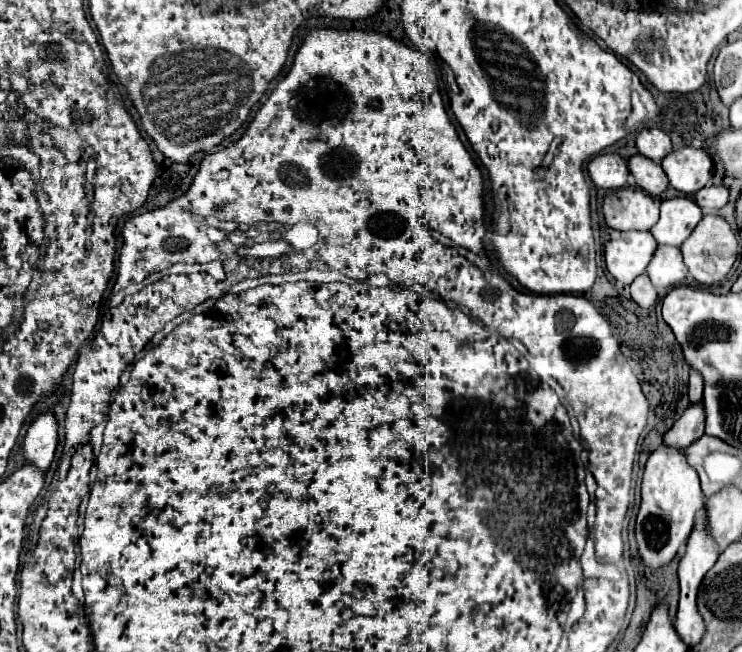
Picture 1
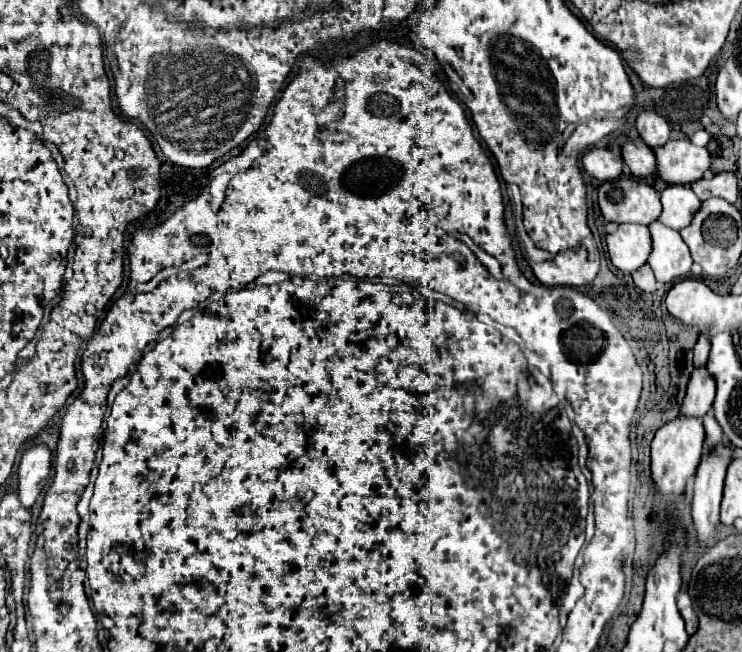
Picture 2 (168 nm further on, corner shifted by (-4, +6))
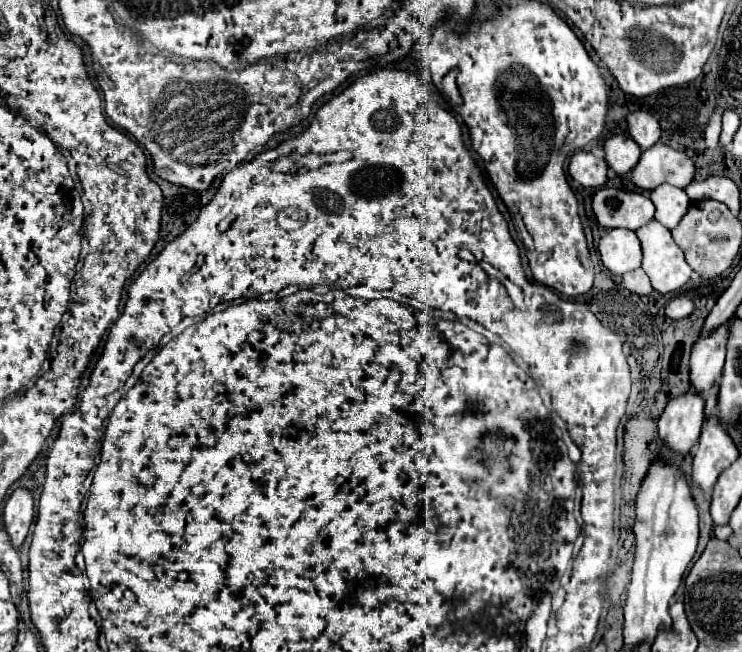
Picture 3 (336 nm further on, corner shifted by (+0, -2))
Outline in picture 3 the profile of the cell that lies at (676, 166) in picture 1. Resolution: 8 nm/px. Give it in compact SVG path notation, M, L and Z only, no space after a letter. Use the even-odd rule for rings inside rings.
M656 144L642 152L638 168L634 168L632 182L644 190L652 190L660 184L672 184L686 188L696 174L696 164L684 152L678 152L666 144Z

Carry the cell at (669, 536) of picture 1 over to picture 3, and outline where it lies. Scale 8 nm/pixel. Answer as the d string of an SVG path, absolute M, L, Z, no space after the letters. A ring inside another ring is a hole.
M686 392L670 400L658 420L658 436L664 446L676 456L684 458L700 438L704 422L704 400L696 392Z

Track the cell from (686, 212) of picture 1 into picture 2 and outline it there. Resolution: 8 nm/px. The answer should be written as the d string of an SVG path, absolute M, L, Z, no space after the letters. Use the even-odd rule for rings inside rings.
M680 184L666 186L660 192L660 196L662 196L662 214L658 220L674 230L680 230L686 224L690 224L694 212L698 212L700 208L698 196L688 186Z

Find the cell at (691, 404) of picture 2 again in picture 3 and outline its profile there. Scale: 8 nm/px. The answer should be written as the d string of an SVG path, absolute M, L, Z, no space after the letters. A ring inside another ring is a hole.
M726 324L710 336L710 340L702 340L694 344L692 356L690 356L690 390L694 392L708 392L716 380L722 374L722 364L724 364L724 354L726 354Z

